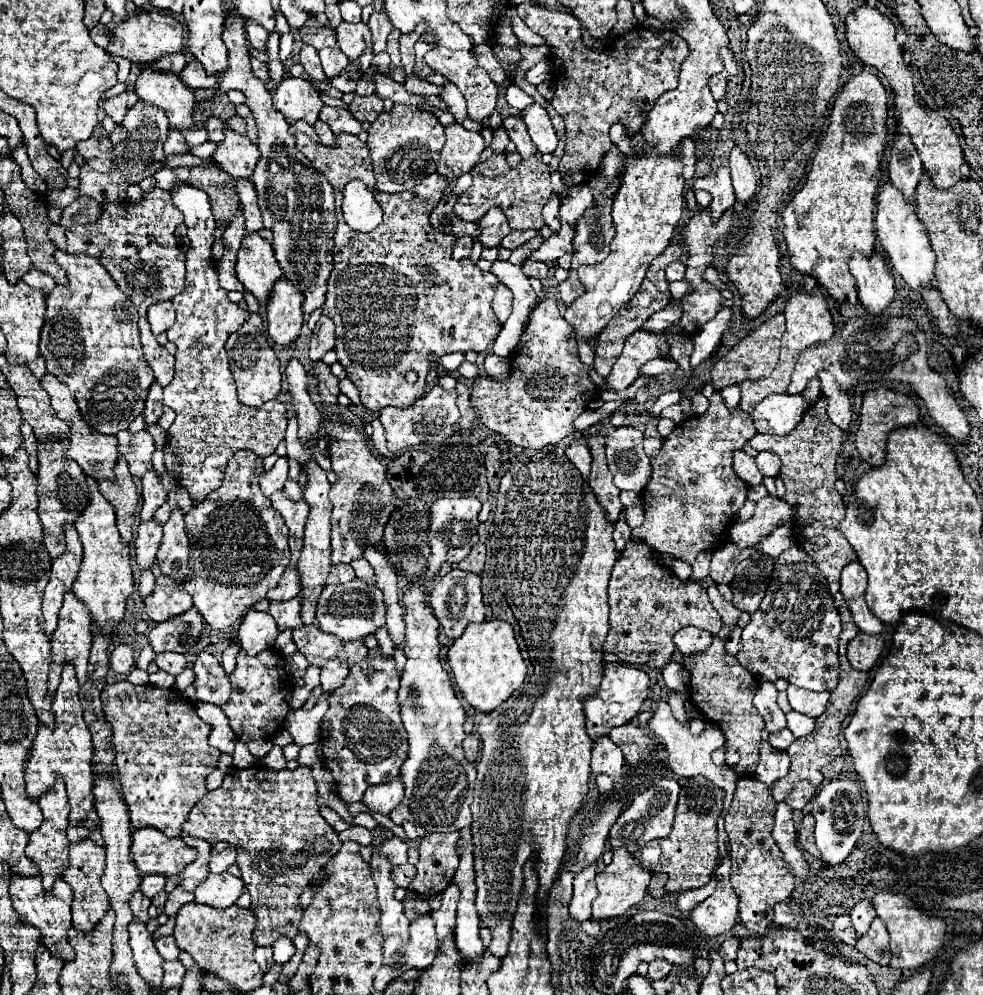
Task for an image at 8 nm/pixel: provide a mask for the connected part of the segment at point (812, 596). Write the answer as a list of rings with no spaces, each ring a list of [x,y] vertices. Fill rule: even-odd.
[[[792,544],[782,552],[774,564],[772,584],[768,586],[760,608],[750,614],[750,622],[742,630],[742,650],[736,658],[752,676],[756,676],[756,680],[776,682],[778,678],[784,678],[806,690],[832,692],[840,680],[838,636],[842,624],[828,582],[798,544]]]

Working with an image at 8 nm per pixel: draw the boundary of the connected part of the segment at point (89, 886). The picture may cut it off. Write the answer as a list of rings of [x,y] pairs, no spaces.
[[[90,838],[82,842],[74,842],[70,846],[70,864],[62,872],[62,878],[72,886],[74,902],[72,902],[72,926],[76,930],[92,930],[96,922],[106,914],[110,908],[110,900],[100,884],[102,872],[104,872],[104,860],[106,860],[106,848],[94,844]]]

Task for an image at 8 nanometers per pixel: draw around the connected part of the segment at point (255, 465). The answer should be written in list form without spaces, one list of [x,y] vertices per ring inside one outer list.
[[[240,450],[236,452],[228,466],[224,482],[218,490],[214,490],[208,500],[196,504],[184,518],[186,518],[186,530],[190,540],[190,568],[192,568],[192,580],[184,584],[188,594],[194,600],[194,606],[202,614],[204,622],[216,630],[230,628],[236,624],[236,620],[242,616],[242,612],[262,600],[270,588],[276,588],[282,572],[286,570],[290,562],[290,548],[288,548],[288,526],[280,512],[272,508],[270,498],[266,498],[260,492],[258,478],[264,472],[262,458],[254,452]]]

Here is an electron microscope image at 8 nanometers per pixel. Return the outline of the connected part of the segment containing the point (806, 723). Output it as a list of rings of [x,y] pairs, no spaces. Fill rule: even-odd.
[[[788,712],[786,718],[788,718],[788,728],[792,730],[794,738],[808,736],[816,728],[816,720],[810,718],[810,716],[804,716],[804,714],[798,714],[798,712]]]

